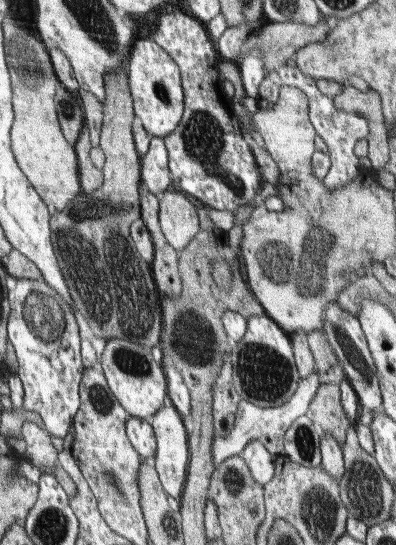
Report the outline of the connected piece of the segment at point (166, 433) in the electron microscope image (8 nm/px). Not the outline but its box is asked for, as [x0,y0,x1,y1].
[151,400,189,499]

